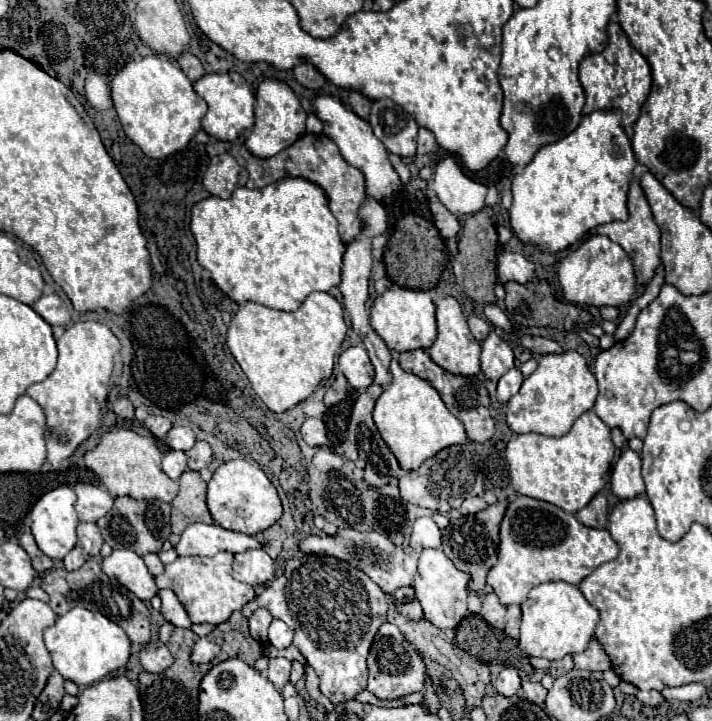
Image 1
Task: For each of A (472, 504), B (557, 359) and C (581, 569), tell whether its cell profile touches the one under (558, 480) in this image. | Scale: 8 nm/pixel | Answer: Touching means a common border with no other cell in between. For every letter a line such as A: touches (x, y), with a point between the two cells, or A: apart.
A: apart
B: touches (554, 436)
C: touches (546, 501)

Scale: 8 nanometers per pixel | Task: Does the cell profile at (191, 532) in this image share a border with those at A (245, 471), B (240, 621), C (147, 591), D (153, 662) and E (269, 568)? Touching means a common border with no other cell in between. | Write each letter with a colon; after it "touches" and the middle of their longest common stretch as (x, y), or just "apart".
A: touches (234, 530)
B: apart
C: apart
D: apart
E: touches (248, 550)

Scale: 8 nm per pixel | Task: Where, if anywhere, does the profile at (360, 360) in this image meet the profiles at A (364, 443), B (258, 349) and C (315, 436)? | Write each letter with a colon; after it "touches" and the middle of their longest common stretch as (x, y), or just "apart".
A: touches (367, 387)
B: touches (335, 359)
C: apart

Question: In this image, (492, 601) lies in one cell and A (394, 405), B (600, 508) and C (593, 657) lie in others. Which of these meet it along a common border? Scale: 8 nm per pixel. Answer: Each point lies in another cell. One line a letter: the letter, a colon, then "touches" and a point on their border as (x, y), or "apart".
A: apart
B: apart
C: apart

